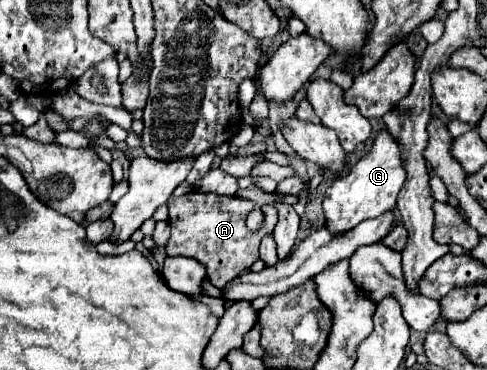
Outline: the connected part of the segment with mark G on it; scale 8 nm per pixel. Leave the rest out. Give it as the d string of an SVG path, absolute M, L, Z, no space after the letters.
M382 130L378 138L374 140L372 148L366 152L366 156L350 170L348 176L342 176L334 180L326 190L322 198L322 208L326 216L326 228L332 236L344 234L358 226L362 220L376 218L386 210L392 210L396 206L396 196L404 184L406 172L400 158L400 144L390 138L390 132Z

